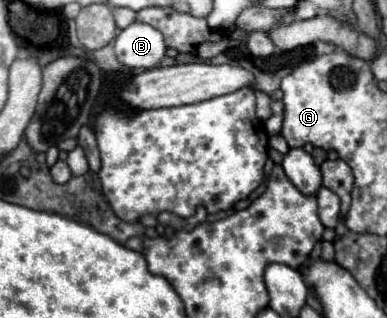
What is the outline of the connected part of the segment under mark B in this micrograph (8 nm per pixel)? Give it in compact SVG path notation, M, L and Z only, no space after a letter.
M133 22L115 38L115 56L127 68L157 68L165 56L165 42L159 30Z

